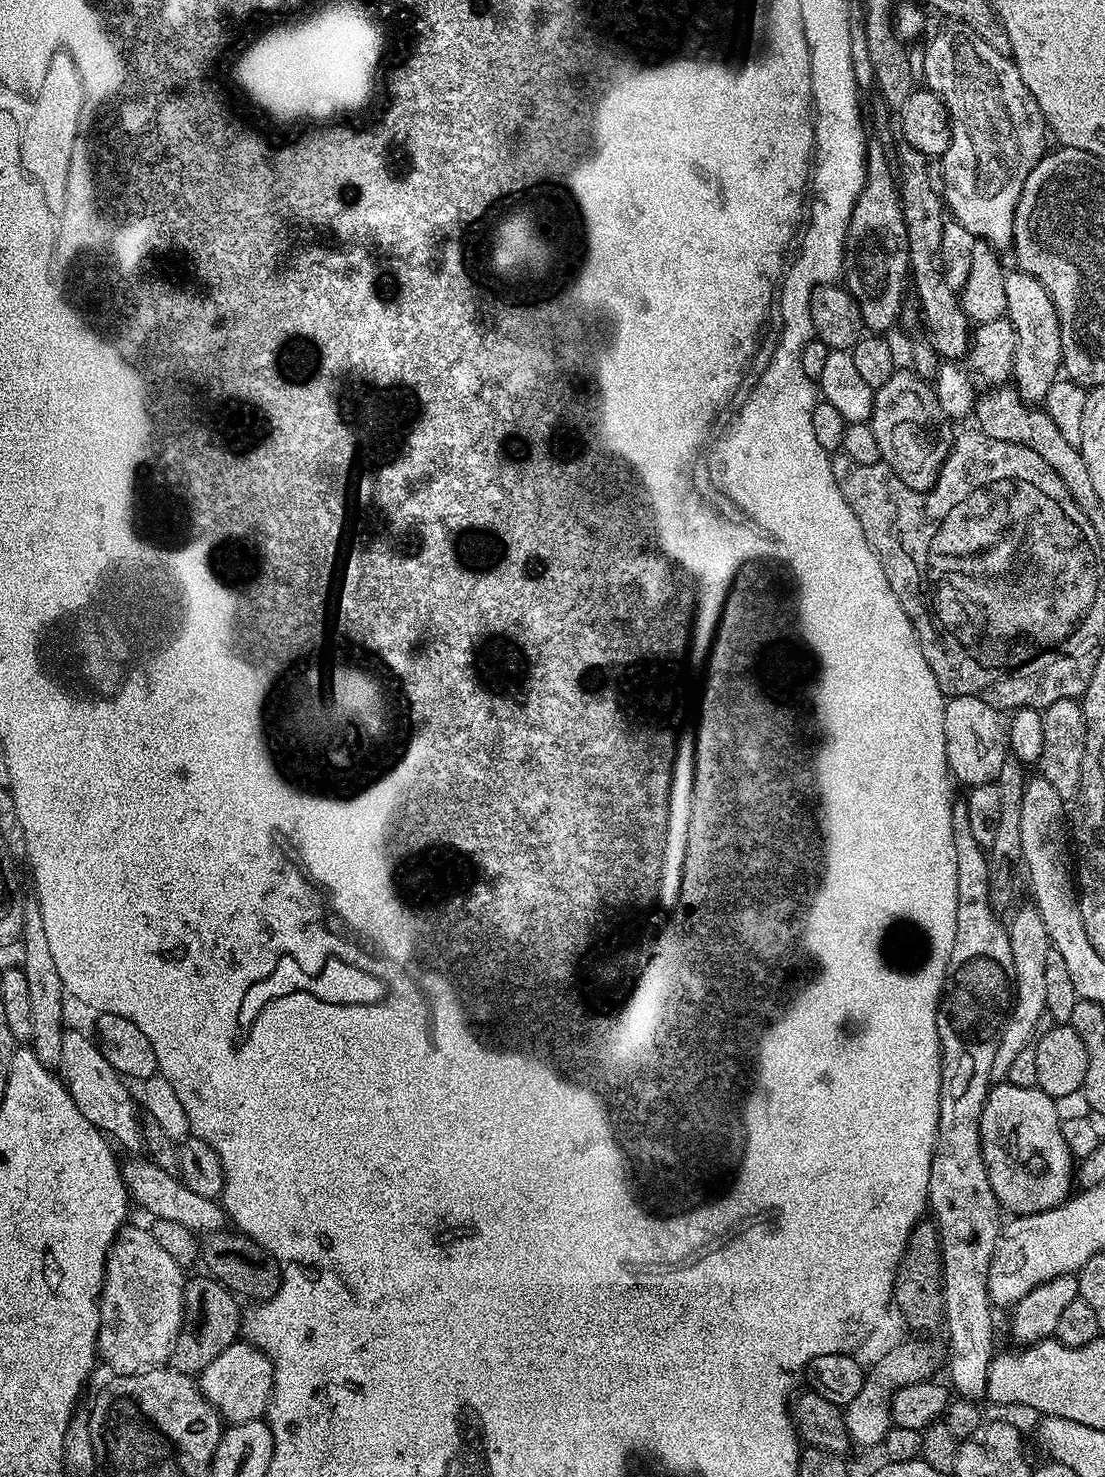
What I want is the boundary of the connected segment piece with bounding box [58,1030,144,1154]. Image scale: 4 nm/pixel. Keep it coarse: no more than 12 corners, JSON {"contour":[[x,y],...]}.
{"contour":[[62,1038],[58,1068],[79,1119],[128,1154],[144,1148],[142,1116],[99,1043]]}

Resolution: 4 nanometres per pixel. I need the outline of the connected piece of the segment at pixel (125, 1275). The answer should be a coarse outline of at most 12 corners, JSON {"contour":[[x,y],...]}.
{"contour":[[144,1228],[104,1260],[109,1373],[161,1367],[185,1327],[181,1261]]}

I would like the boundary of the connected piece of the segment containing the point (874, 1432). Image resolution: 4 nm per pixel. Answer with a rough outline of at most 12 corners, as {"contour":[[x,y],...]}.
{"contour":[[904,1338],[871,1365],[842,1412],[847,1439],[883,1445],[892,1395],[936,1368],[924,1338]]}

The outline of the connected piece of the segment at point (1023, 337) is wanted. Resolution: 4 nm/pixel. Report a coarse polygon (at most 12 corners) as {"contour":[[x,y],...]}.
{"contour":[[1004,277],[1016,335],[1011,383],[1036,406],[1062,372],[1054,302],[1040,280]]}

